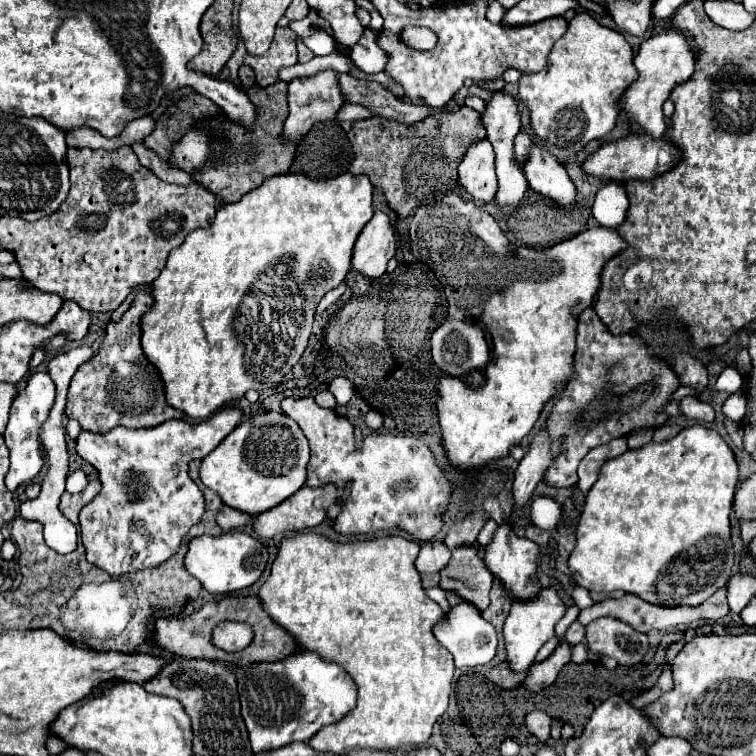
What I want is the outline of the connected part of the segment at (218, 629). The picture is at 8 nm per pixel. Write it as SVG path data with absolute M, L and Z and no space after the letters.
M220 622L212 630L212 644L224 652L244 650L254 638L254 630L246 622Z

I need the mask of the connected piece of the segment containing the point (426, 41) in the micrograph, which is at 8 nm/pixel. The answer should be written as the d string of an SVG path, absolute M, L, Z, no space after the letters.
M406 26L400 32L400 40L414 50L432 50L436 46L436 34L426 26Z

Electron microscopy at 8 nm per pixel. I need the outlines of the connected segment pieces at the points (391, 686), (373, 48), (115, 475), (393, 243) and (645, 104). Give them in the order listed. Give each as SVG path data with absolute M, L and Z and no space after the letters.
M306 532L282 540L270 578L260 588L266 612L298 640L300 650L316 650L322 658L340 664L358 686L358 706L354 712L346 714L338 724L322 728L310 740L314 750L344 754L346 748L392 750L424 746L434 722L448 708L454 662L450 652L432 636L432 626L444 612L426 596L420 584L420 574L414 568L418 552L420 546L416 542L396 536L340 544Z
M360 8L356 16L364 24L364 34L358 40L358 44L354 44L354 48L350 52L350 58L366 74L378 74L380 70L384 70L384 66L388 62L388 54L378 46L378 36L382 34L382 30L370 28L370 14L364 8Z
M234 406L224 408L202 422L168 420L166 424L150 430L132 430L118 426L104 436L84 430L76 442L76 452L98 470L102 484L102 490L80 512L80 536L86 548L86 560L112 576L122 576L158 566L174 556L184 534L204 514L204 496L188 476L188 462L202 460L208 452L212 452L238 426L242 414L244 412Z
M374 212L372 220L362 228L352 252L352 270L368 278L386 272L388 260L396 254L398 238L384 212Z
M668 28L640 44L638 54L634 56L634 64L638 68L638 80L622 94L620 108L626 112L628 120L634 120L642 126L644 134L650 134L654 138L662 138L666 132L666 118L662 114L662 104L668 100L674 86L686 82L694 74L694 62L696 54L684 36L684 32L676 28Z

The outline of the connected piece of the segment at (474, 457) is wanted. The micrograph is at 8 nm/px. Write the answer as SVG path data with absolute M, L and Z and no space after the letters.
M598 226L584 230L578 236L568 238L542 252L542 260L558 260L558 264L562 264L562 272L558 272L558 276L550 276L550 280L514 280L510 288L494 292L494 296L486 300L486 304L482 306L480 320L492 334L494 342L492 358L488 362L486 372L486 384L482 388L473 389L460 378L444 374L436 386L438 390L436 410L444 436L444 448L454 466L468 470L468 468L480 468L490 460L504 458L508 456L510 448L518 444L534 428L544 406L560 394L564 384L574 374L578 314L594 306L600 290L600 276L606 262L626 248L628 244L620 238L620 234L614 228Z

